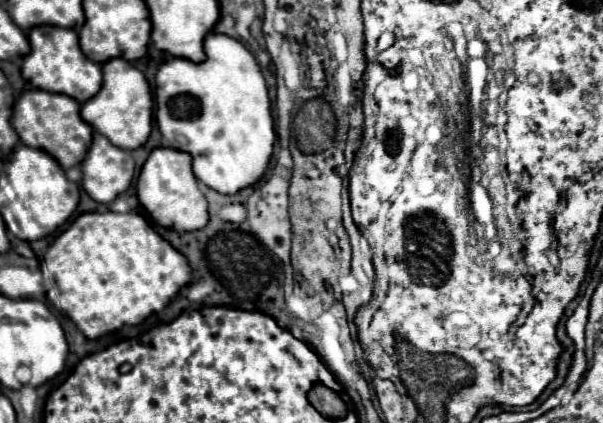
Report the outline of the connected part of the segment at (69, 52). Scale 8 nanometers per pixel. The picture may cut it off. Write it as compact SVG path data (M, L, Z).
M40 25L28 31L28 39L32 49L24 57L22 77L34 89L64 93L76 99L78 103L84 103L86 99L90 99L90 95L94 95L94 91L98 91L98 87L102 87L102 67L82 55L76 31L54 25Z

